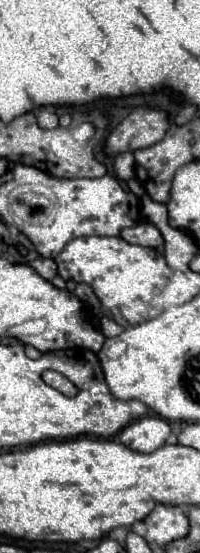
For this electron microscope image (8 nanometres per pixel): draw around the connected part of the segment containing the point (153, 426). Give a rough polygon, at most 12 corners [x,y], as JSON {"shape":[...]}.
{"shape":[[143,416],[119,432],[137,452],[153,452],[171,428],[161,418]]}

